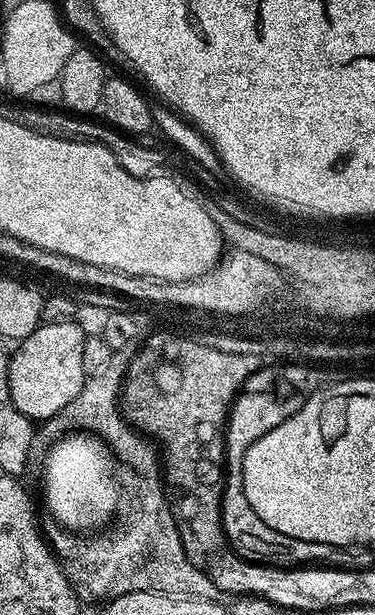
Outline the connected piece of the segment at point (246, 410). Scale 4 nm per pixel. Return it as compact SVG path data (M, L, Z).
M242 392L233 401L233 405L229 409L229 420L225 426L225 464L223 466L223 488L221 491L221 522L225 528L225 534L229 540L229 546L235 550L241 557L247 558L249 561L255 561L259 565L276 565L278 567L309 567L314 563L325 563L329 556L332 555L334 546L324 541L304 541L303 539L295 539L287 533L280 533L271 527L267 527L267 523L263 523L263 519L259 519L259 515L255 515L255 511L251 511L251 503L247 503L247 495L243 495L243 459L247 455L247 447L251 447L255 433L249 430L249 421L245 417L249 417L253 413L253 409L257 409L259 416L265 420L263 423L265 429L274 429L278 421L286 421L291 412L290 406L280 405L273 398L272 392L267 393L246 393Z

